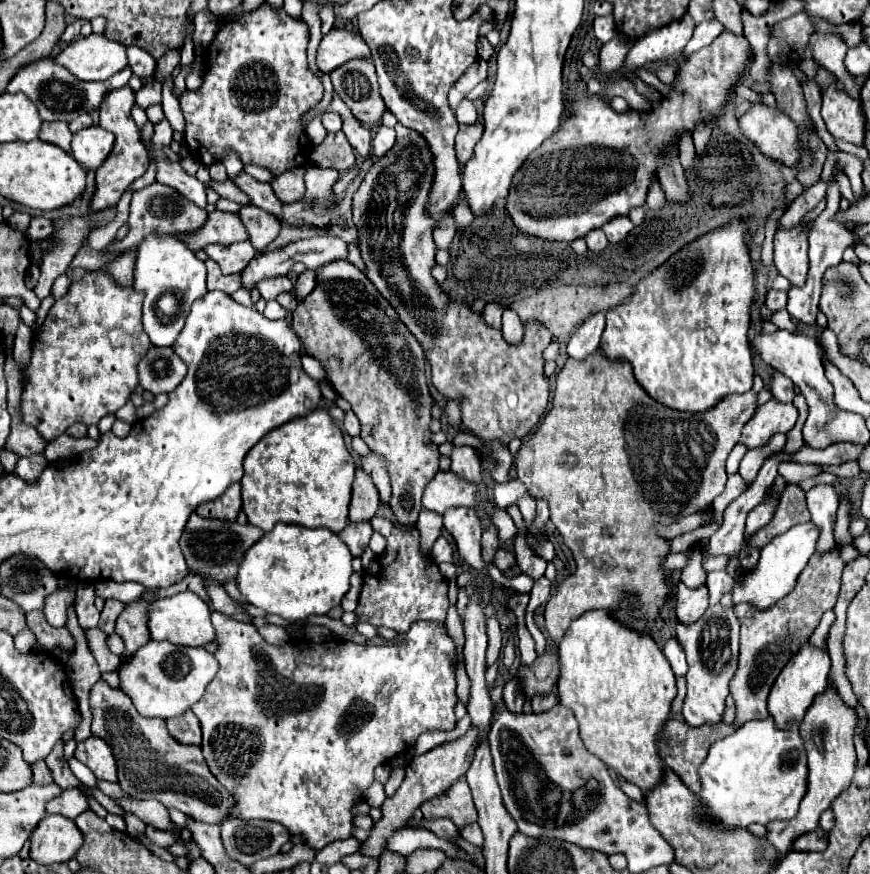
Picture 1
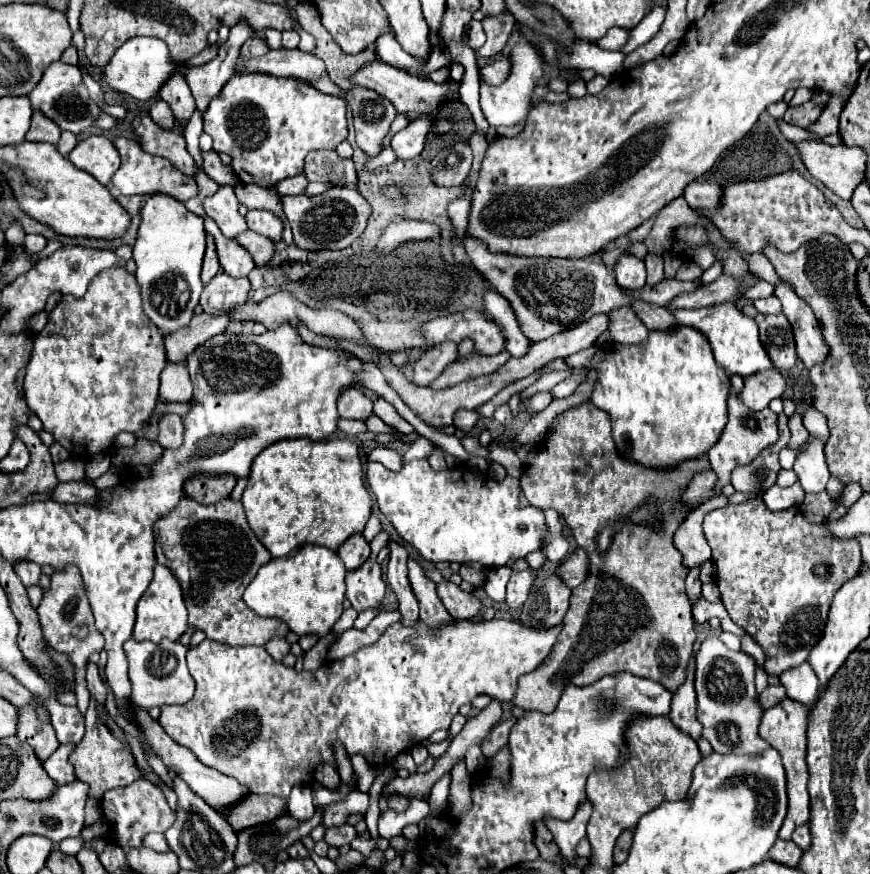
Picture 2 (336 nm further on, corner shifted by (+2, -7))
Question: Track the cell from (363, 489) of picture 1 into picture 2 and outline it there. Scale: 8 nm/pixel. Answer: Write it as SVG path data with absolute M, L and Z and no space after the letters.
M362 534L350 536L350 540L346 540L340 546L338 556L344 562L346 570L352 572L352 570L360 568L360 564L364 564L364 560L368 560L368 556L370 556L370 544L364 540Z

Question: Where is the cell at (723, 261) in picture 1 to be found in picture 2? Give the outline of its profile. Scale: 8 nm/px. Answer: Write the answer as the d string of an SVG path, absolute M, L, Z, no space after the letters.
M678 326L670 334L650 332L650 338L638 346L614 344L606 350L606 360L598 366L598 384L592 394L592 404L604 410L612 422L612 438L622 458L638 462L646 468L676 468L686 460L700 458L720 438L728 414L726 400L730 380L724 368L714 362L708 340L694 328Z

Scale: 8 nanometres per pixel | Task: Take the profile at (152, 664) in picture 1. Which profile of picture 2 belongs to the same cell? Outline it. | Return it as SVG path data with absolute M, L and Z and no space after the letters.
M130 638L124 644L124 652L130 662L130 682L132 682L132 700L138 708L152 708L164 704L184 704L194 694L194 680L186 668L186 646L172 640L162 640L160 644L136 642Z

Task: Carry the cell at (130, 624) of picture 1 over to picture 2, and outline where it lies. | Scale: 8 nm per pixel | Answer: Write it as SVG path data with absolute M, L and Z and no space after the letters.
M138 708L136 720L138 720L140 728L144 730L144 734L148 736L150 744L154 746L154 750L158 752L158 756L162 758L162 762L168 766L168 770L176 772L176 774L190 786L190 790L196 792L196 796L200 796L208 806L216 808L216 812L224 814L228 808L232 808L232 804L238 804L238 800L244 800L244 796L250 796L250 790L244 788L244 784L240 784L236 778L224 776L222 772L210 768L210 766L204 766L192 752L188 752L188 748L176 744L176 742L164 732L164 728L162 728L156 720L152 720L152 718L148 716L146 710L140 710L140 708Z

